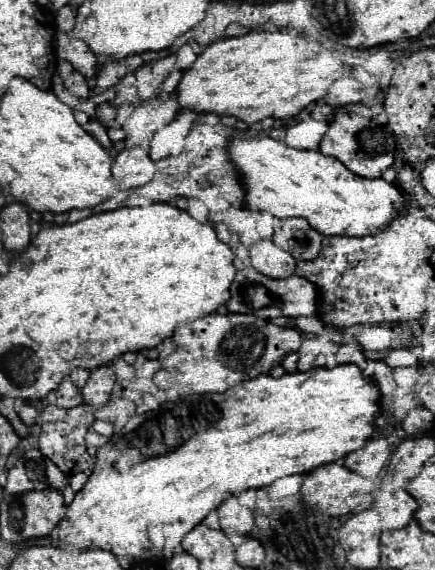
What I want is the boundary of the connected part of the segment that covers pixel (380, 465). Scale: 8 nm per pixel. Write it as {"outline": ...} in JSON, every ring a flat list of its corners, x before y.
{"outline":[[371,437,361,449,347,453,345,465,367,479,375,479,389,463,389,455,389,443,383,437]]}

